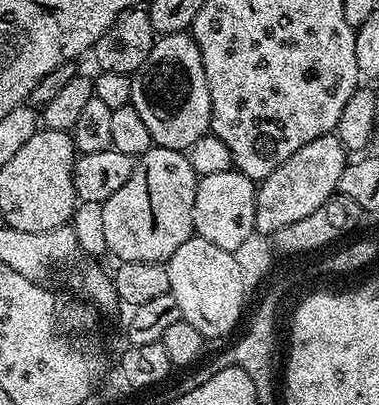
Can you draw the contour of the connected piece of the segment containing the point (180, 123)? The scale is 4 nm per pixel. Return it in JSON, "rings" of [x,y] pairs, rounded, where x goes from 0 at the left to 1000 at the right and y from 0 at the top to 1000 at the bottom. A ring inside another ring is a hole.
{"rings":[[[427,81],[398,116],[398,136],[377,146],[377,165],[348,183],[346,254],[356,274],[367,274],[388,323],[398,323],[406,360],[430,368],[475,368],[493,373],[541,328],[554,326],[562,306],[557,274],[557,225],[546,215],[546,185],[536,175],[536,136],[525,136],[525,116],[515,96],[496,81]]]}

